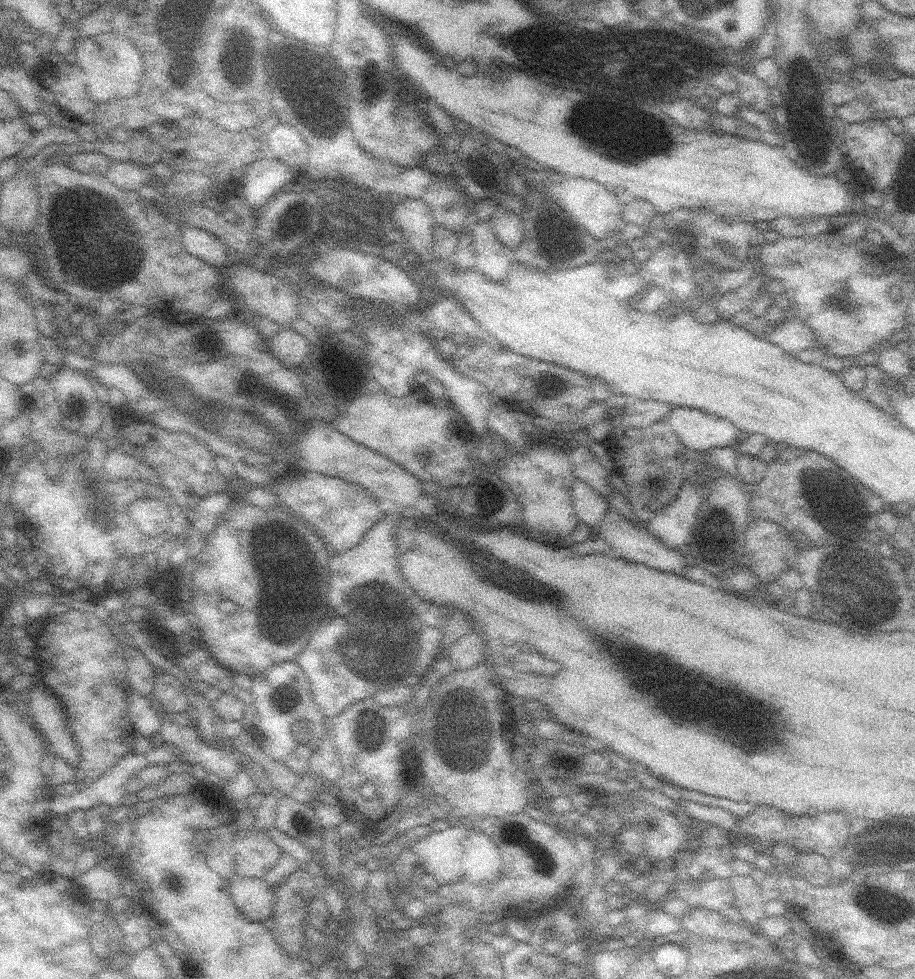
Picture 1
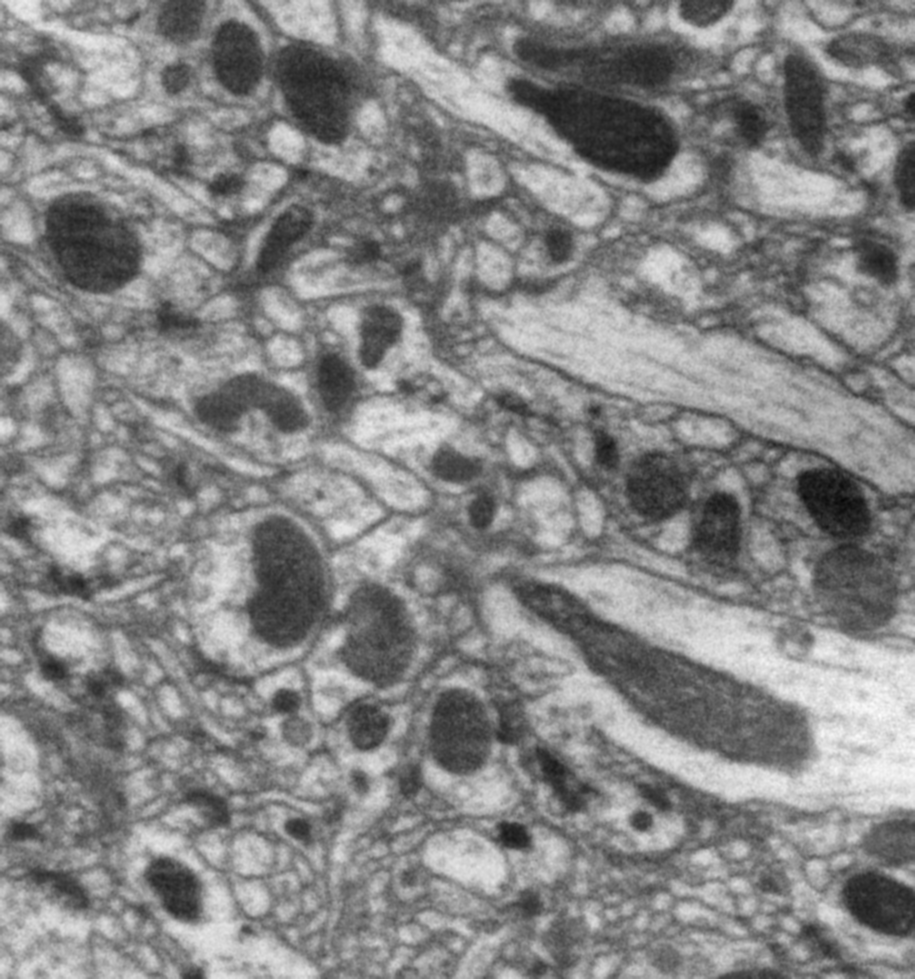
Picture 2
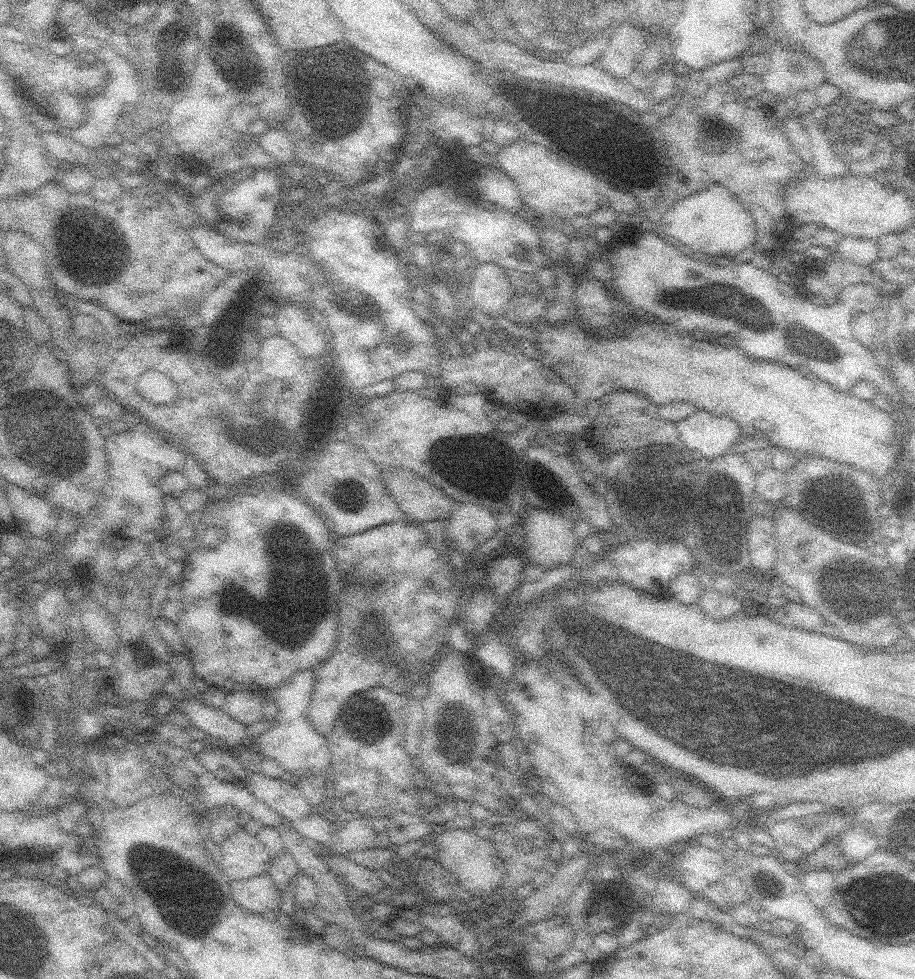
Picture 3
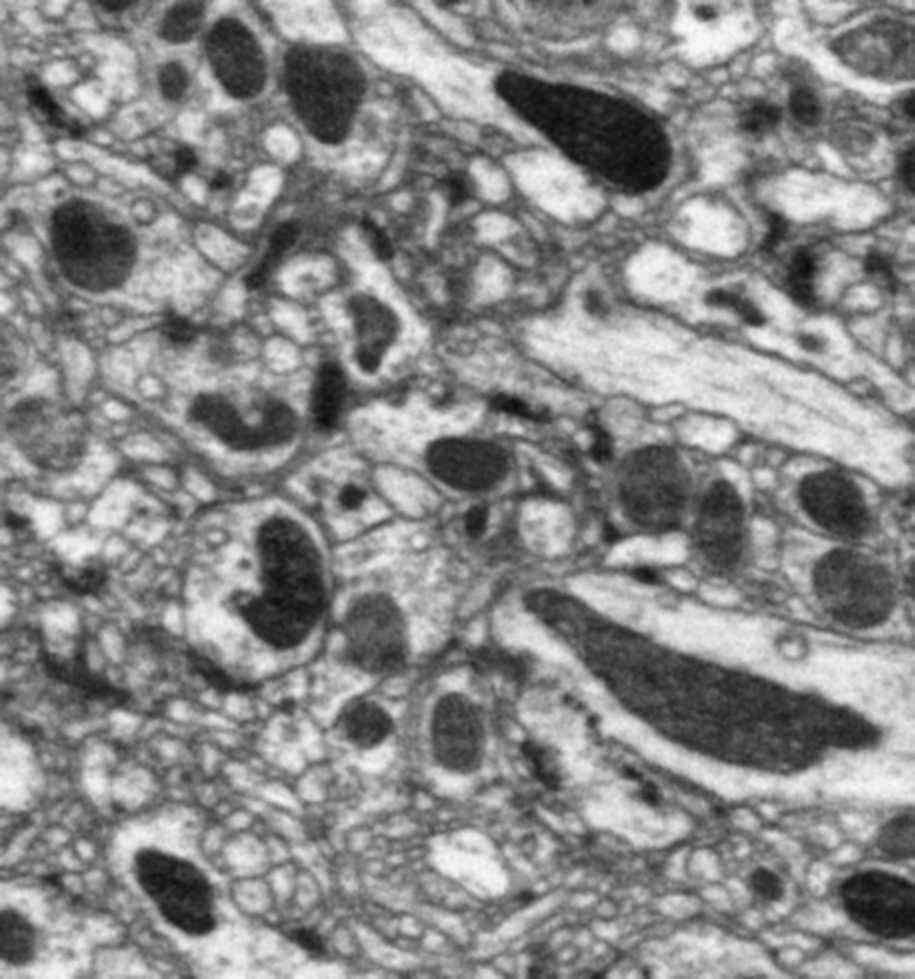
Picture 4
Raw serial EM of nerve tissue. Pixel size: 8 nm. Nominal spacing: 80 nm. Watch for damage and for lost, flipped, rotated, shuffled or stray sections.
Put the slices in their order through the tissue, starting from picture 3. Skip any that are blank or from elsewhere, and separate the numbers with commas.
3, 4, 2, 1

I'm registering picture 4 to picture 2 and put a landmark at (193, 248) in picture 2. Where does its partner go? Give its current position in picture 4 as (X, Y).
(193, 248)

